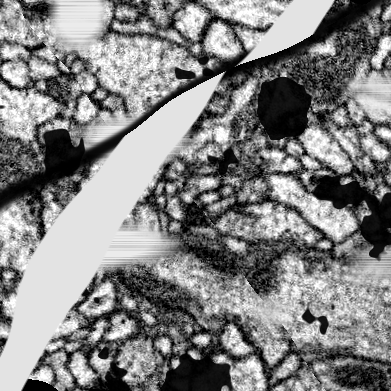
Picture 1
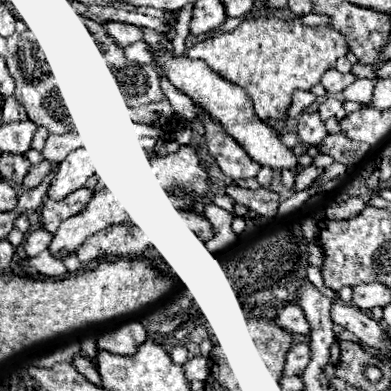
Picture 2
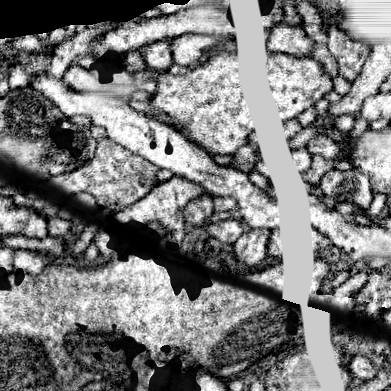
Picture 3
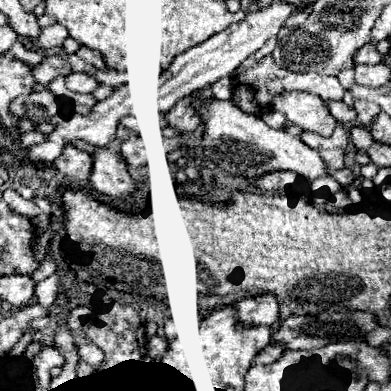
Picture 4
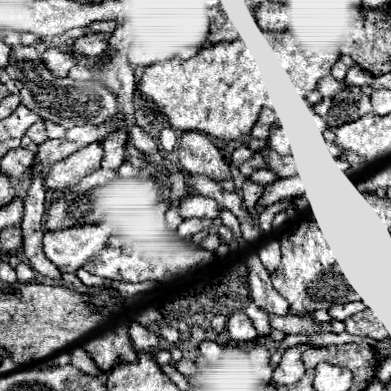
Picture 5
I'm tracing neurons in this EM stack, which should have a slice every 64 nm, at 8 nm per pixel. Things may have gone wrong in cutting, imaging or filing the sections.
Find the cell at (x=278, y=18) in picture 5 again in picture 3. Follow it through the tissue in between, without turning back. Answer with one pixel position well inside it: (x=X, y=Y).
(x=290, y=41)

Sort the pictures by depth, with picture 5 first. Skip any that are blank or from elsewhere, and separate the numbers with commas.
5, 1, 2, 4, 3

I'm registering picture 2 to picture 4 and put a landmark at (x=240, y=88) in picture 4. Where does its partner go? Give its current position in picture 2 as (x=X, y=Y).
(x=185, y=126)

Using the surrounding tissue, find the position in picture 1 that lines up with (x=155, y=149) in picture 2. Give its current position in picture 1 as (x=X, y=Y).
(x=280, y=160)

